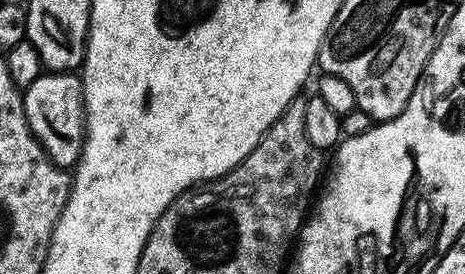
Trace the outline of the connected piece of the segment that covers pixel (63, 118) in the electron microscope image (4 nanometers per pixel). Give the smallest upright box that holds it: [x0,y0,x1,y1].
[22,72,83,167]

